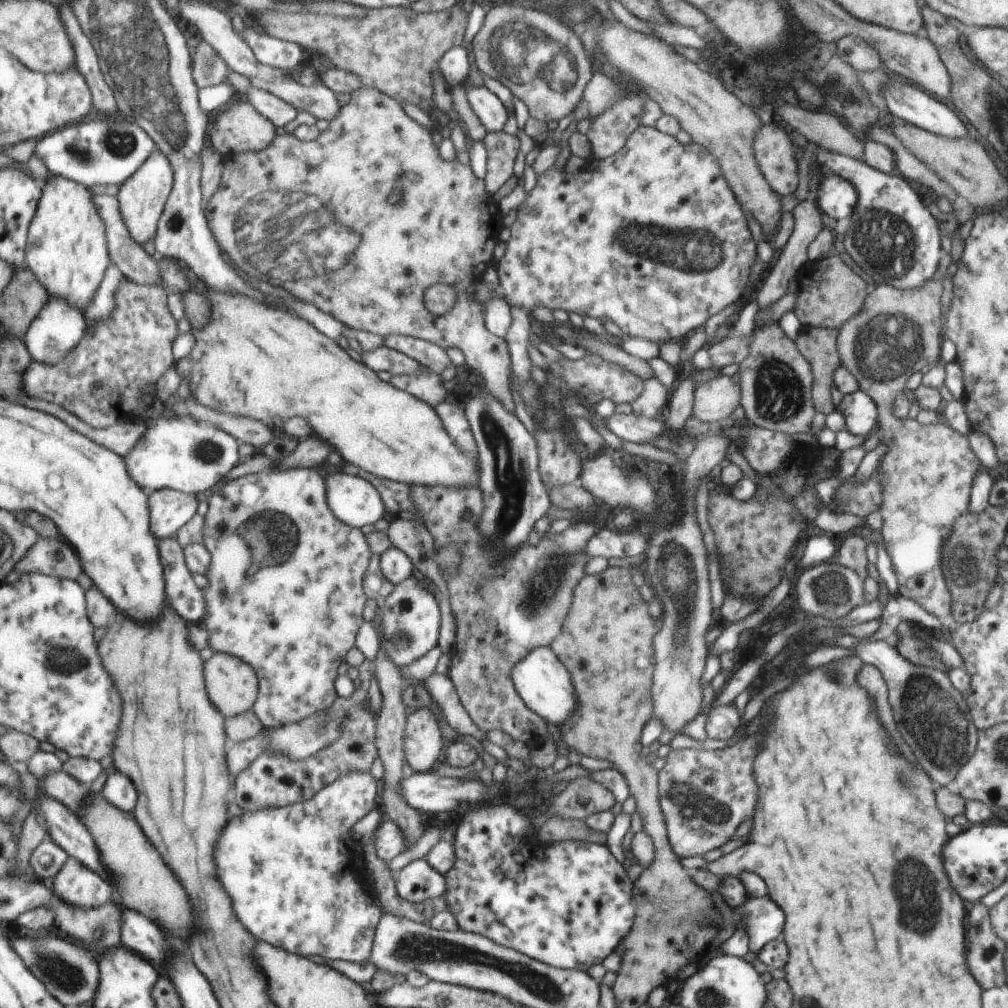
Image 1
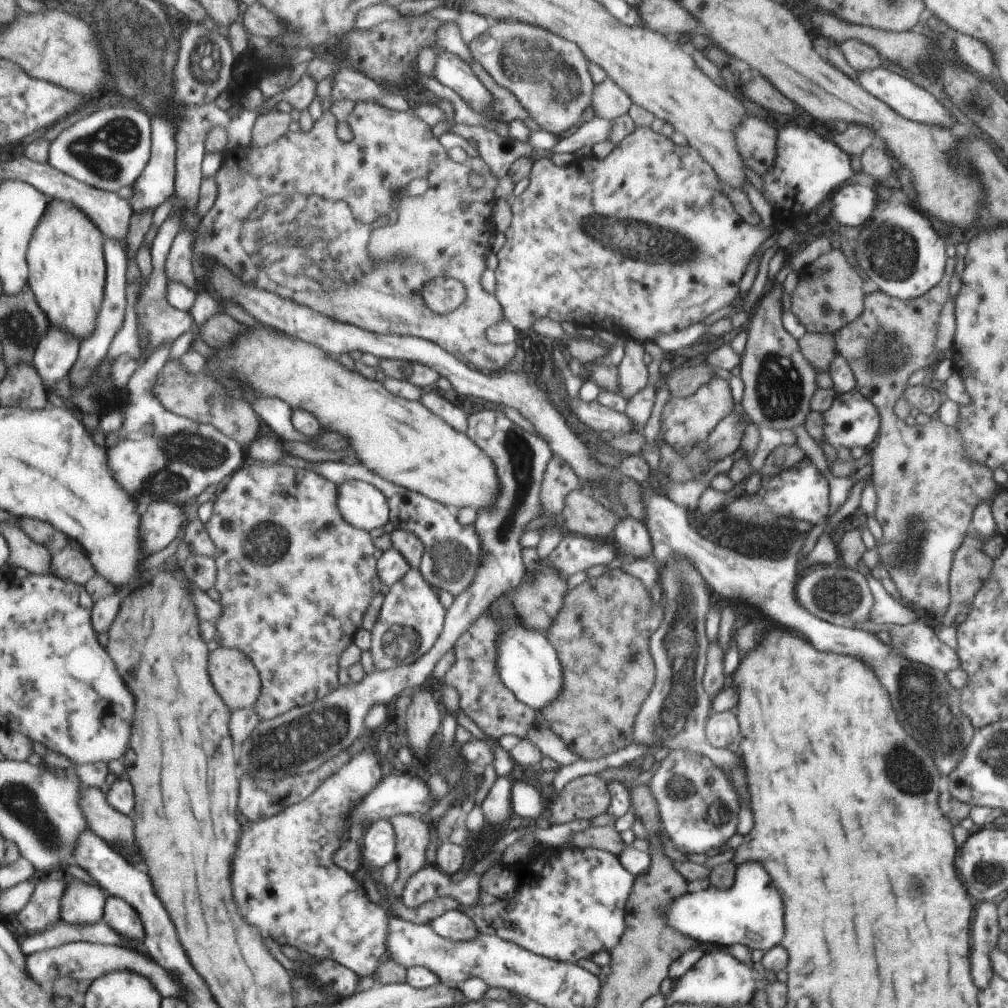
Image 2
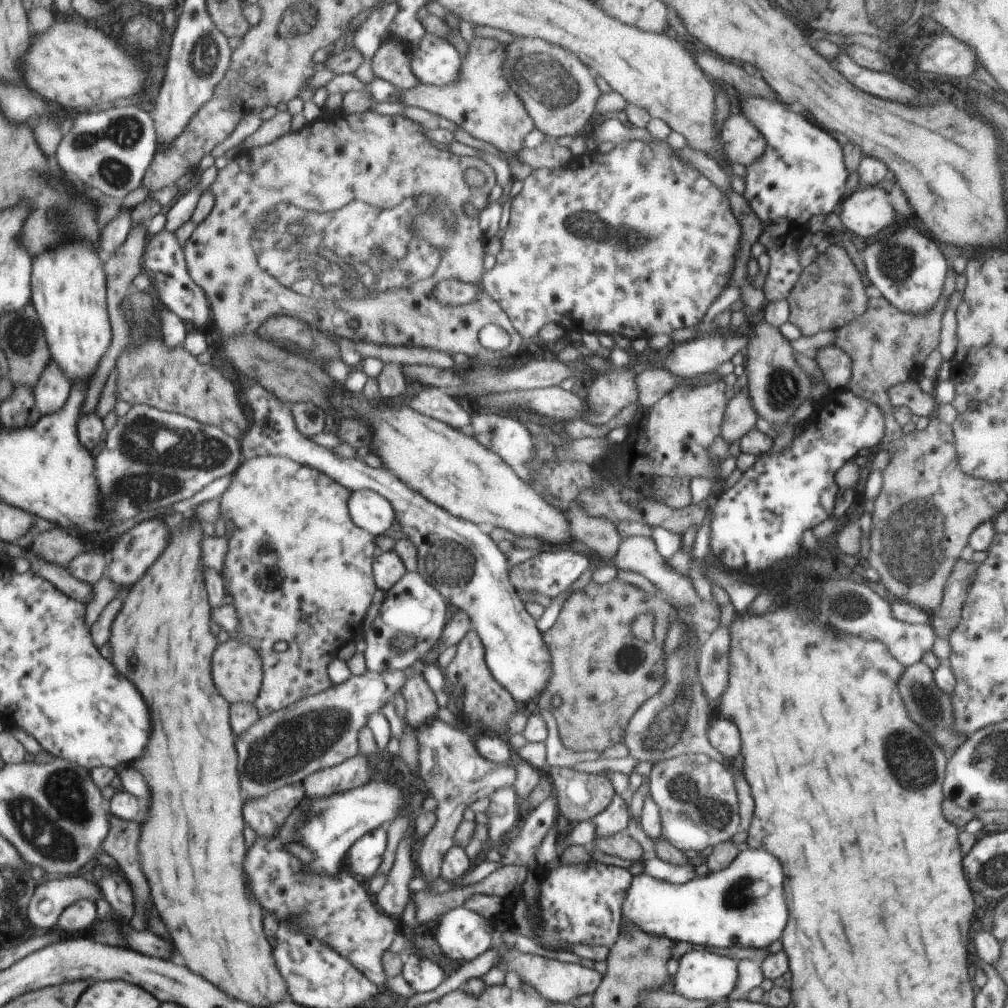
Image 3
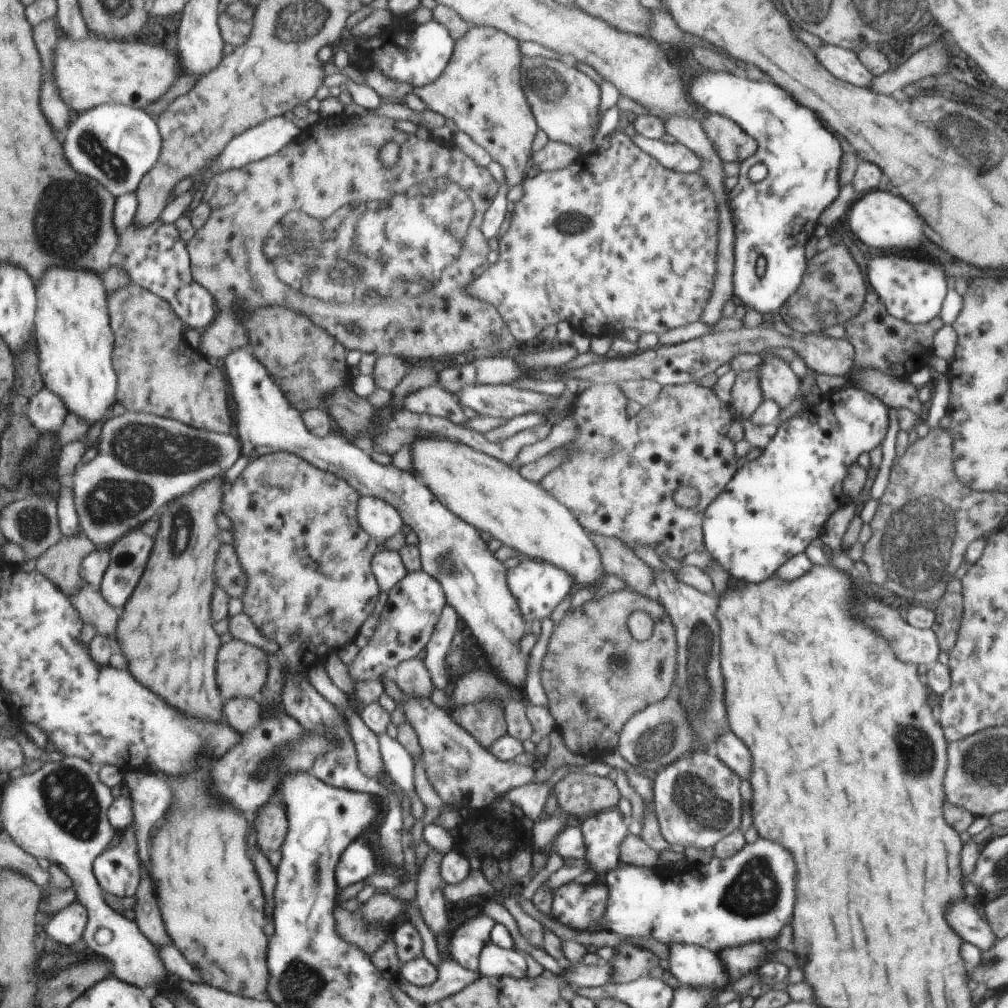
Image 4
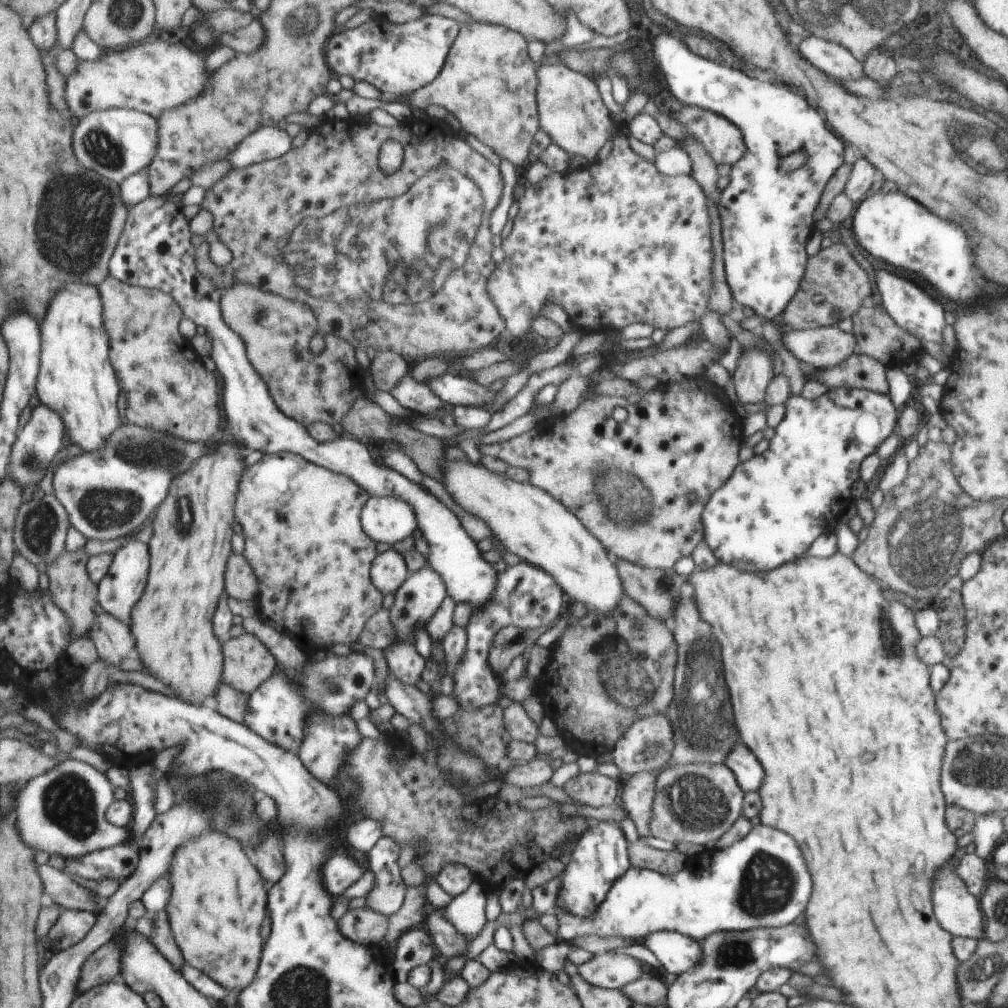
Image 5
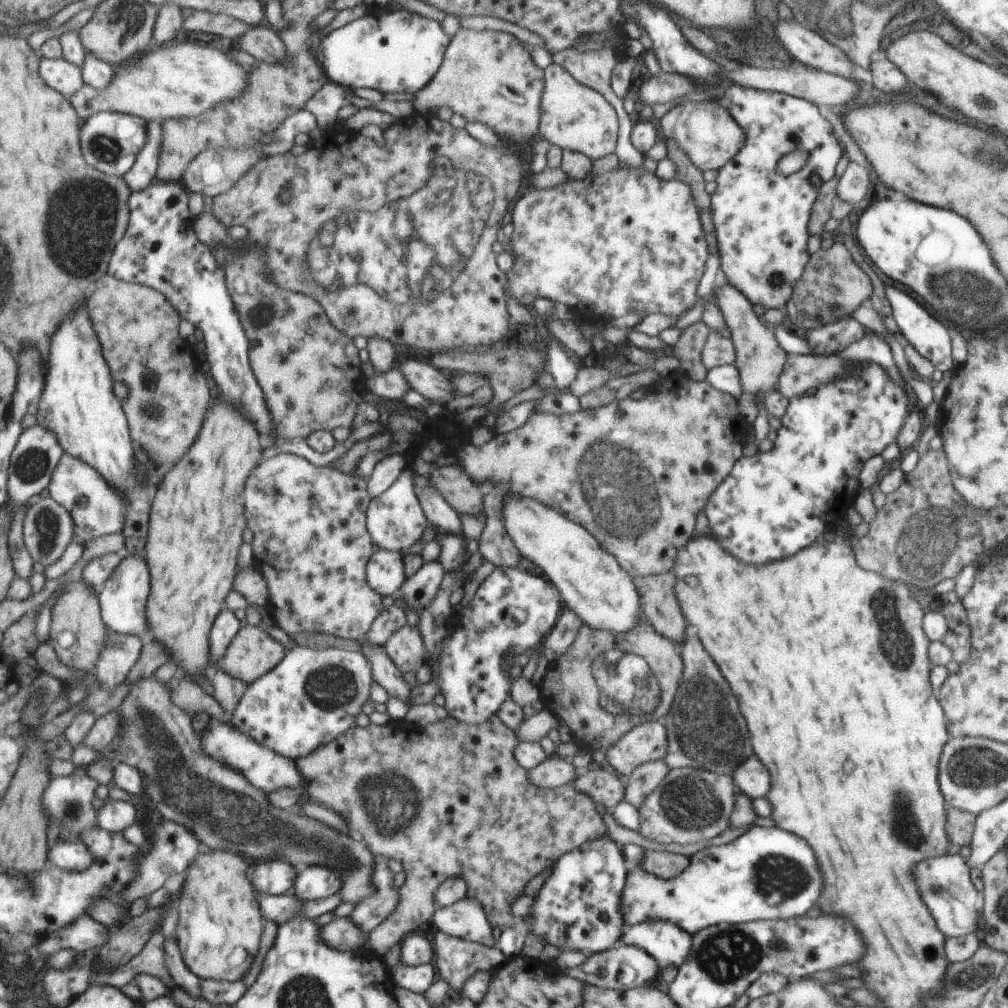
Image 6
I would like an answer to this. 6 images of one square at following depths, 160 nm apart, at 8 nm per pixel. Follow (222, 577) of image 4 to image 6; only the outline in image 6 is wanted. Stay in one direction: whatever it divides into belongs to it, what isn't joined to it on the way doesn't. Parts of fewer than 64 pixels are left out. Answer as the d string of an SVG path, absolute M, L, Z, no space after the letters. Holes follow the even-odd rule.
M253 566L240 568L234 582L234 590L247 598L253 605L269 608L271 596L269 584Z

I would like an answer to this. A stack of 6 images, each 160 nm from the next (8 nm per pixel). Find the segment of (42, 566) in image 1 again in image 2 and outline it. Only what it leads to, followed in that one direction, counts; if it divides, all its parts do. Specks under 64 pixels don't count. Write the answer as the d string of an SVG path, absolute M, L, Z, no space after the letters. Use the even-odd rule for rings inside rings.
M69 545L63 550L52 553L51 570L53 575L65 581L86 586L91 578L98 575L88 554L78 545Z

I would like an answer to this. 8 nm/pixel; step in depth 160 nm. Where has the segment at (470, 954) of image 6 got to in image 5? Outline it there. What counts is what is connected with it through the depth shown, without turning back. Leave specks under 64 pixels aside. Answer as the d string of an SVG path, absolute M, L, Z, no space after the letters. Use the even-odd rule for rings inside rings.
M434 909L426 914L423 928L431 937L435 948L447 960L465 954L467 944L464 935L443 916L440 910Z

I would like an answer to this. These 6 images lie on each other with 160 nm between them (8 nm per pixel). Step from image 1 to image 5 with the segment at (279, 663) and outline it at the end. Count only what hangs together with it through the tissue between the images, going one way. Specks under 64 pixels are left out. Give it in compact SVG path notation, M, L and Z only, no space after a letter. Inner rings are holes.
M289 451L264 455L260 461L247 467L247 472L241 479L236 496L236 520L242 526L242 535L245 540L244 551L241 552L241 555L251 564L251 568L260 582L260 592L257 598L260 616L273 629L295 642L309 658L313 658L319 649L328 650L335 644L358 642L359 633L367 619L378 610L383 609L381 606L385 606L385 594L381 594L381 591L377 590L371 579L372 561L375 560L377 554L381 554L384 546L373 542L360 525L360 510L368 498L368 493L362 487L357 486L347 475L333 472Z

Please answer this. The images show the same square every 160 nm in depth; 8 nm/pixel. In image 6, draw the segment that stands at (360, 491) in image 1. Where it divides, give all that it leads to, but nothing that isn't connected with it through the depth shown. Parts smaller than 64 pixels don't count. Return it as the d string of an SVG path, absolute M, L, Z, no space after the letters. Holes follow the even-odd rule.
M402 469L393 484L377 498L373 498L372 504L368 506L368 534L372 535L372 540L379 549L397 550L398 553L402 553L415 544L415 540L421 536L423 528L427 526L427 520L415 498L416 491L413 490L413 486L416 482L413 476L415 473L411 469Z

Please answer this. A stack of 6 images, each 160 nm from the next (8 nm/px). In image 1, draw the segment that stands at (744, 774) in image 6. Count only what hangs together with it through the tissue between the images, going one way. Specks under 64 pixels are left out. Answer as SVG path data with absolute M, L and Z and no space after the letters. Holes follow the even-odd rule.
M733 703L711 706L706 710L704 730L707 738L727 740L738 726L739 714Z

